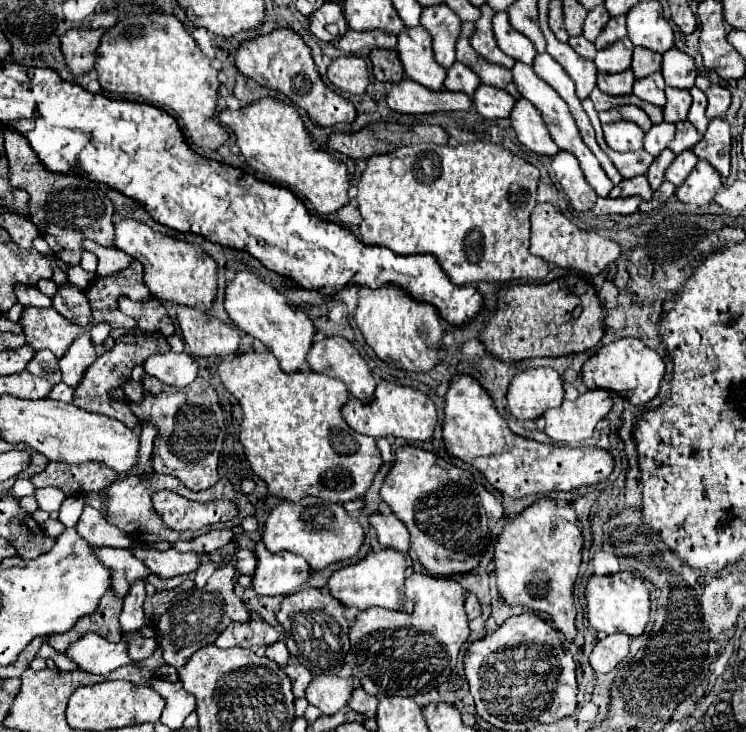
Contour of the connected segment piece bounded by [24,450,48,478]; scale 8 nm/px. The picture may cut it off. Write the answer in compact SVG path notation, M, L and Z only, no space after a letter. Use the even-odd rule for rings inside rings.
M28 450L28 454L32 454L32 462L30 462L30 466L28 466L28 476L24 476L24 478L34 476L34 474L38 474L40 470L44 470L44 466L48 466L48 460L46 460L42 454L38 454L38 452L34 452L34 450Z

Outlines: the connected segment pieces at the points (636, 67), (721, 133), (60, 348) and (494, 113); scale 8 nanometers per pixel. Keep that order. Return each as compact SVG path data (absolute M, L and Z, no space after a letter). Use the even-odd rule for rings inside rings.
M634 48L632 72L636 78L646 78L648 74L662 70L662 54L654 54L646 48Z
M714 118L692 152L700 160L710 162L726 178L730 174L730 124L724 118Z
M26 308L20 316L20 326L22 320L26 344L34 350L50 348L56 358L62 358L68 346L84 334L84 330L90 330L90 326L76 326L74 322L68 322L68 318L52 308Z
M482 84L482 86L474 92L472 100L474 100L476 110L478 110L484 118L488 118L488 120L508 118L512 106L516 104L516 100L514 100L506 90L492 88L492 86L486 86L486 84Z

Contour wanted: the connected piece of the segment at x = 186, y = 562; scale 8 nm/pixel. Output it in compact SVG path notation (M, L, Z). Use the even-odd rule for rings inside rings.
M140 546L130 548L136 558L140 558L154 574L162 578L172 578L172 576L188 576L190 572L196 572L200 568L200 558L206 554L200 552L176 552L174 548L170 550L144 550Z

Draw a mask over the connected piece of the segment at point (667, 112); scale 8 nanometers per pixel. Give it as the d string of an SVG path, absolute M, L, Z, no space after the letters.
M668 88L666 90L666 106L664 106L664 122L684 122L688 118L688 106L692 104L692 96L688 90Z

